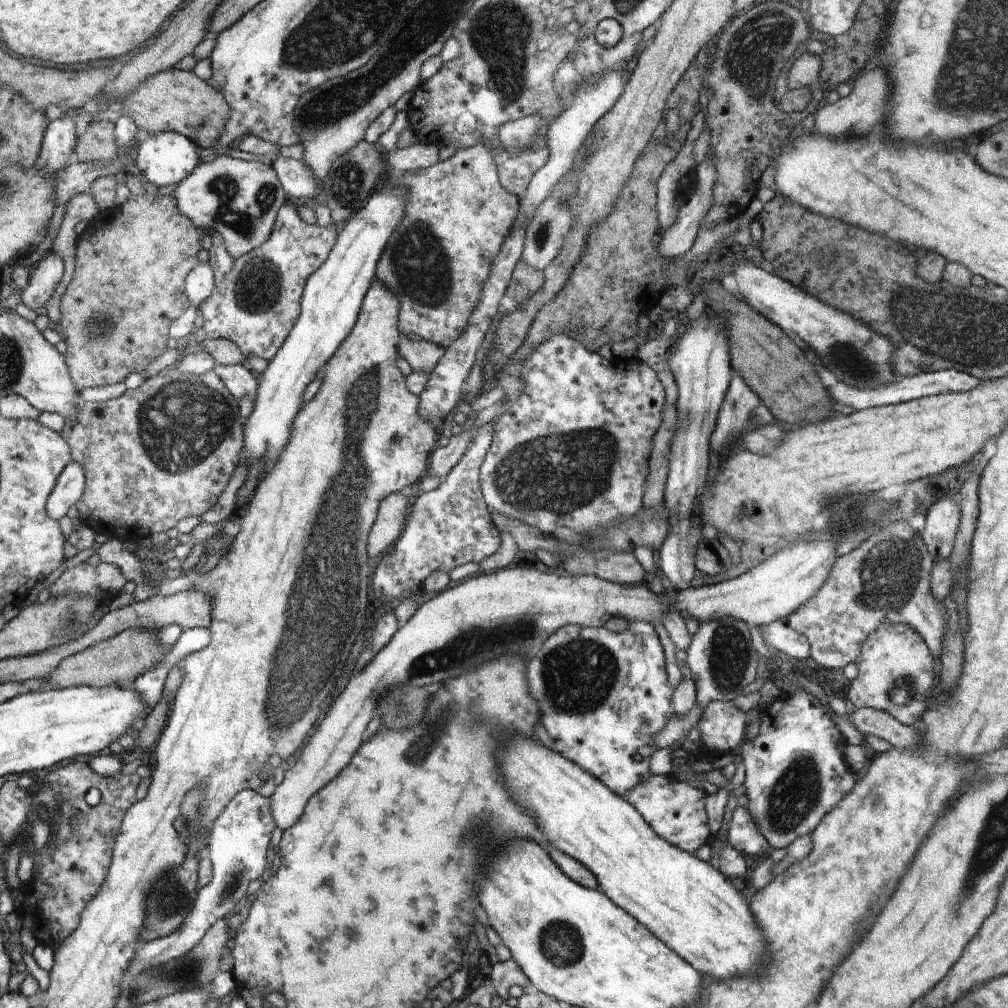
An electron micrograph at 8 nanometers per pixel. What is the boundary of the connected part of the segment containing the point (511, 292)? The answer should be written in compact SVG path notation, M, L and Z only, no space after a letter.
M521 258L513 270L506 294L521 305L528 296L540 290L543 282L543 270L532 268Z

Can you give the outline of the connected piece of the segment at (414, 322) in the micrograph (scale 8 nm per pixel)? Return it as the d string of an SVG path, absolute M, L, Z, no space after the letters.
M481 144L456 151L447 160L439 160L419 171L405 173L386 167L380 186L386 185L404 186L407 204L403 218L379 260L377 280L392 290L399 300L399 331L404 336L416 334L438 346L449 347L463 333L469 316L479 303L490 267L519 214L520 198L500 184L493 154Z

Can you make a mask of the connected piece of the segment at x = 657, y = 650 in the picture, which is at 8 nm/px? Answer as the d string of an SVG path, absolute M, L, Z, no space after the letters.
M644 621L629 622L629 627L624 632L610 632L604 627L581 627L578 625L564 625L556 632L553 632L544 646L538 650L538 654L530 660L528 664L528 684L530 684L530 694L538 702L540 714L542 714L542 724L548 732L548 736L554 740L554 750L565 756L570 762L577 764L593 777L596 777L602 784L605 784L612 792L624 798L632 789L635 789L640 783L646 782L652 776L649 764L651 754L658 750L653 739L669 723L669 720L675 716L672 706L673 688L668 683L666 675L664 649L660 645L660 639L654 630L652 623Z

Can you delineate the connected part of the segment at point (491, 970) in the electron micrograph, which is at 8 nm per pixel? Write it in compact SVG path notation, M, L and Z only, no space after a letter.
M512 958L506 961L495 960L488 964L486 974L493 981L497 994L504 999L509 996L508 990L512 985L524 987L529 982L529 978Z

